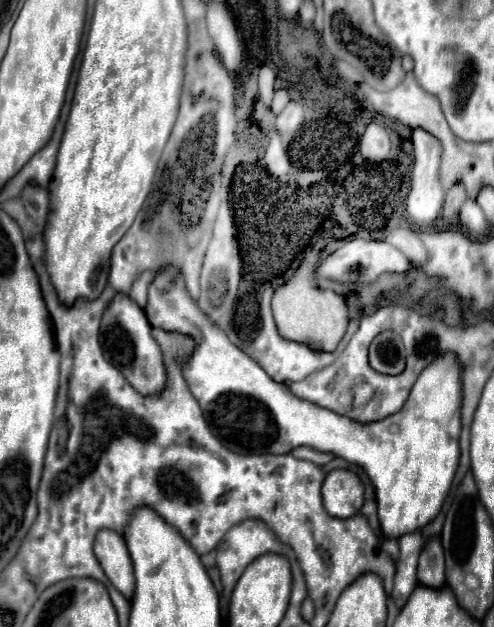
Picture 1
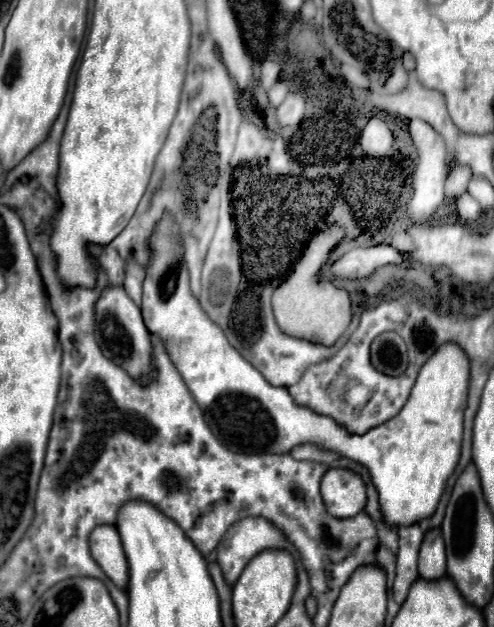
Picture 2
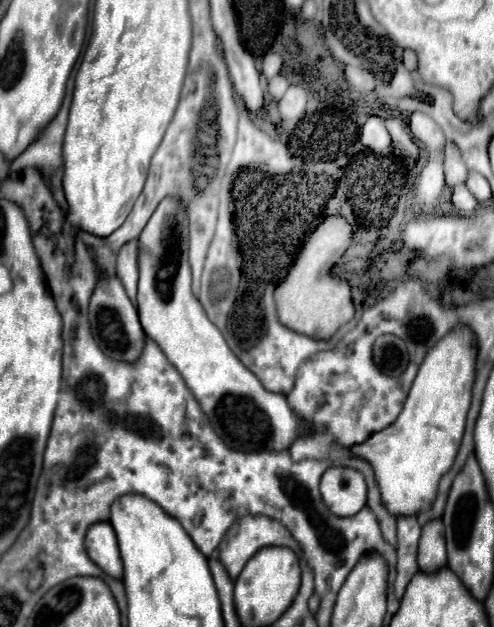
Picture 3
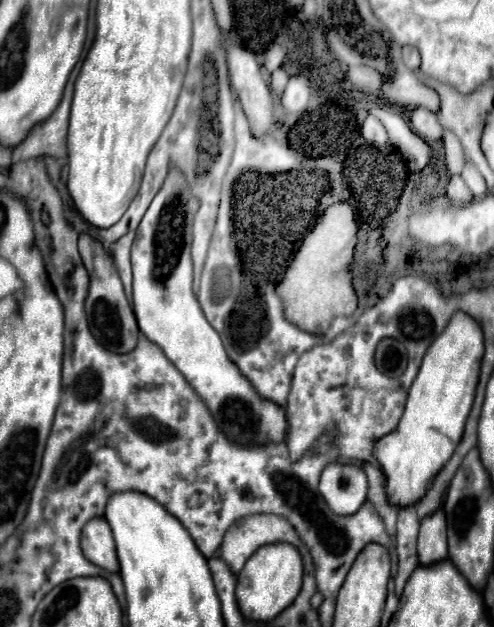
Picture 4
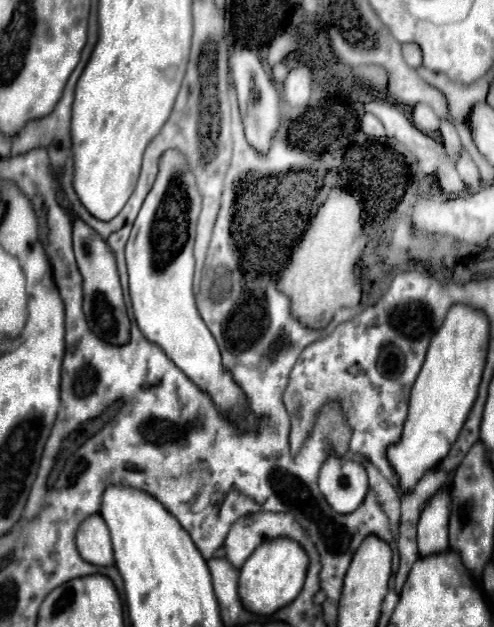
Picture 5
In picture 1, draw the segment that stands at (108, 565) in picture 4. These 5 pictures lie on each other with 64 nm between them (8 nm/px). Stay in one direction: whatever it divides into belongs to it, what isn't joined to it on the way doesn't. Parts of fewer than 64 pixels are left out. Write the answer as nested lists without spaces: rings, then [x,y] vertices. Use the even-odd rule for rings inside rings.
[[[108,528],[98,530],[94,540],[94,556],[98,558],[104,574],[114,584],[114,588],[130,600],[134,592],[134,578],[132,560],[130,554],[126,552],[124,538]]]

